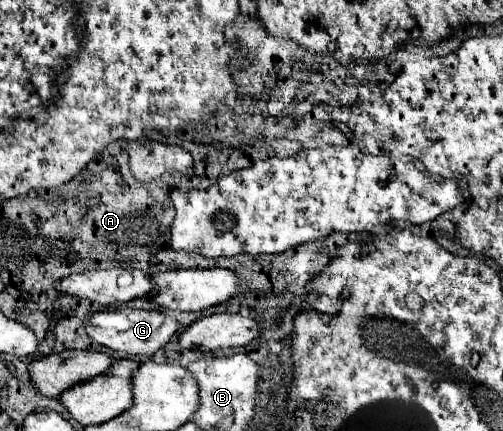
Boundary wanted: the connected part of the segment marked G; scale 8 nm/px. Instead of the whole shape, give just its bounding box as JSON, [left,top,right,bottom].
[86,308,180,356]

